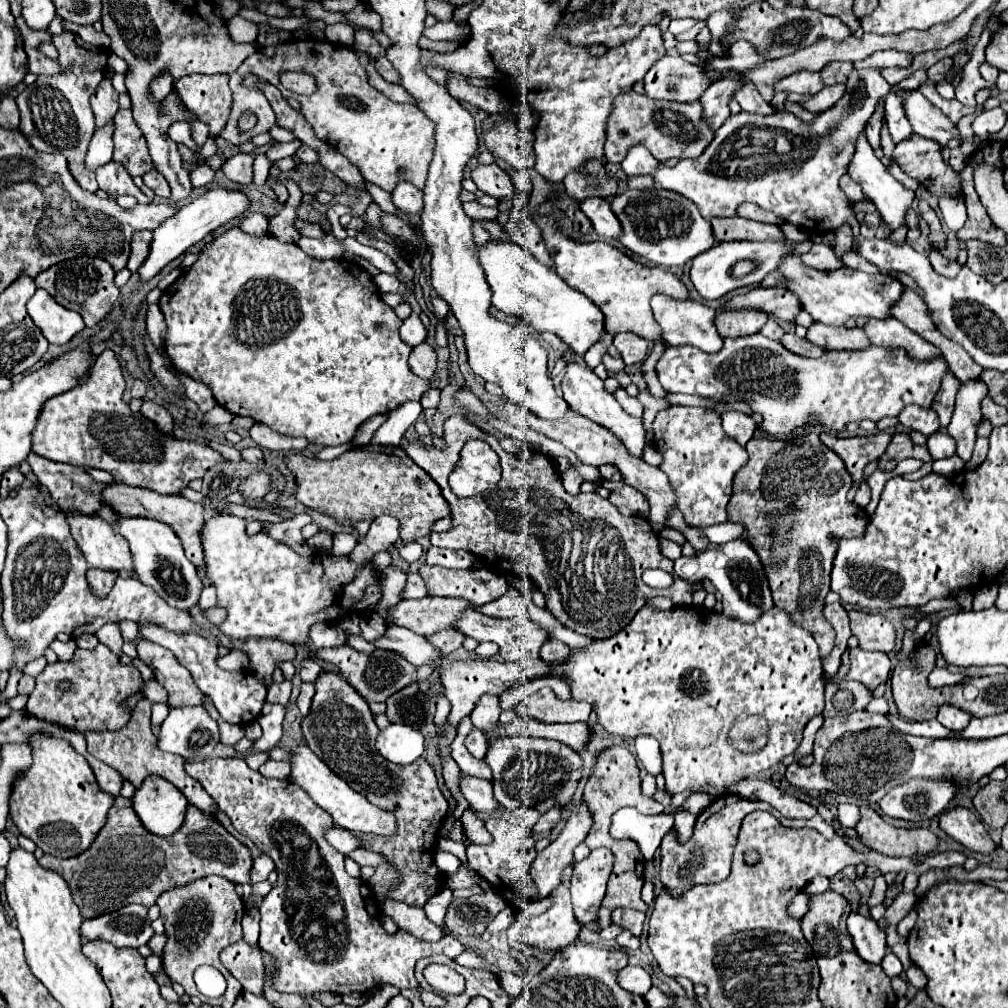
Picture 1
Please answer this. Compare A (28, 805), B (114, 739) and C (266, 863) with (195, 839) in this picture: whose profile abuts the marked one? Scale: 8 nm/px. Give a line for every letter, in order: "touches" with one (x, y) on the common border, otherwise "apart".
A: touches (93, 840)
B: touches (202, 811)
C: touches (250, 871)

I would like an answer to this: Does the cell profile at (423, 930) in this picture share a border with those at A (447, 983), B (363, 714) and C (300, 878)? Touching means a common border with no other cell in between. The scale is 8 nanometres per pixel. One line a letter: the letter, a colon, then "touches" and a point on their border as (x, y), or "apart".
A: apart
B: touches (403, 902)
C: touches (419, 938)

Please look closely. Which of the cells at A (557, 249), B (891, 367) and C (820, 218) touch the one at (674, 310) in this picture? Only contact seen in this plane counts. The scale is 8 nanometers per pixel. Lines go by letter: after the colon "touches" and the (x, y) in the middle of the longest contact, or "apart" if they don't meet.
A: touches (653, 312)
B: touches (697, 347)
C: apart

